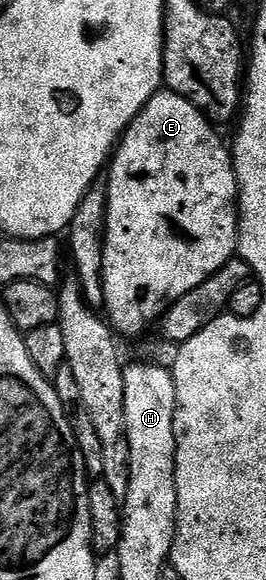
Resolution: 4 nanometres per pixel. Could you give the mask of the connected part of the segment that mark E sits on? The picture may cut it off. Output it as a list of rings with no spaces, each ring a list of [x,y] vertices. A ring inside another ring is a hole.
[[[164,88],[156,93],[142,108],[142,112],[124,131],[111,159],[110,169],[106,174],[108,183],[108,215],[104,225],[104,255],[102,256],[102,276],[104,277],[104,304],[107,321],[117,335],[125,334],[128,338],[136,338],[148,330],[151,322],[159,323],[168,309],[186,292],[198,288],[214,272],[218,272],[227,262],[231,262],[238,250],[240,220],[238,217],[238,191],[236,189],[236,172],[232,168],[232,156],[229,147],[224,146],[222,139],[216,135],[217,127],[213,125],[207,114],[180,94],[173,94]]]

